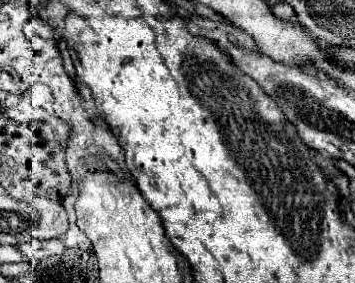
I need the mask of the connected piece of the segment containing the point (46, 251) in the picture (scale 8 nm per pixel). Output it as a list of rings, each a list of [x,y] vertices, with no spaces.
[[[33,240],[29,244],[21,244],[19,250],[23,250],[25,260],[37,264],[51,256],[61,256],[65,252],[65,244],[61,240]]]

